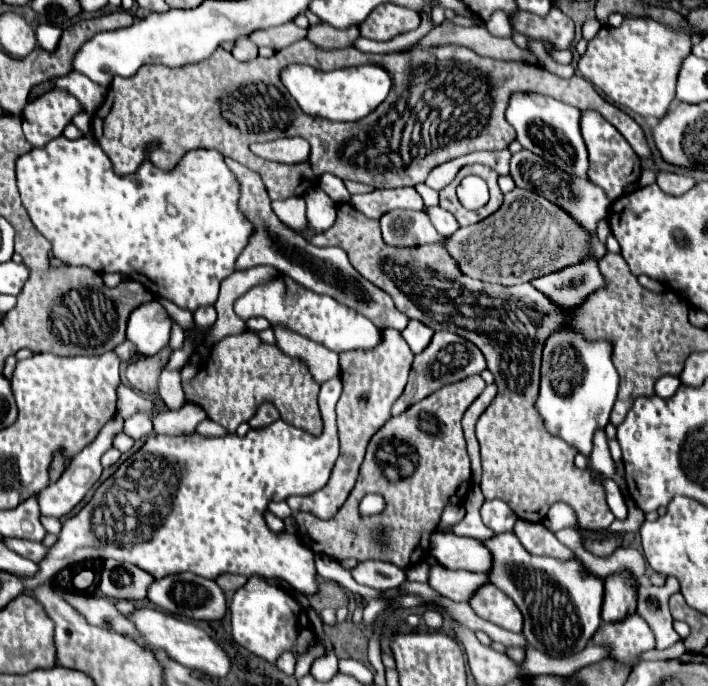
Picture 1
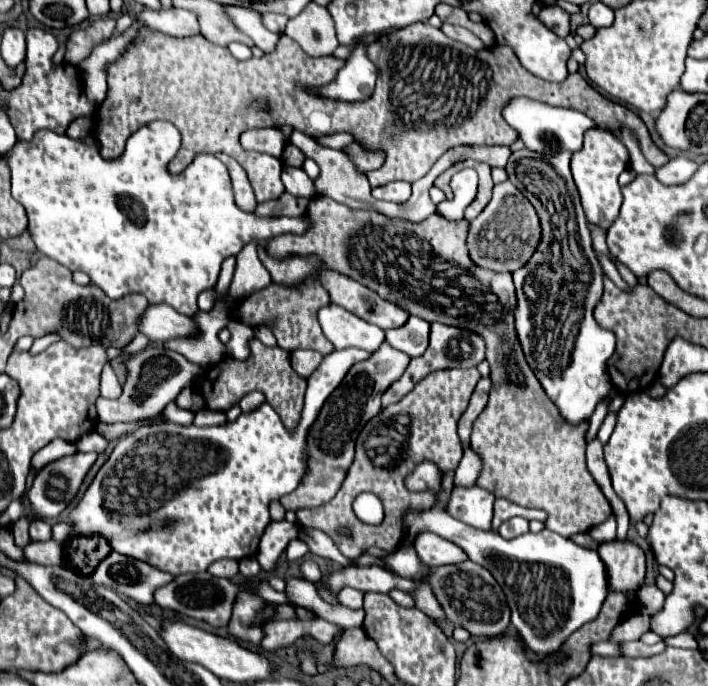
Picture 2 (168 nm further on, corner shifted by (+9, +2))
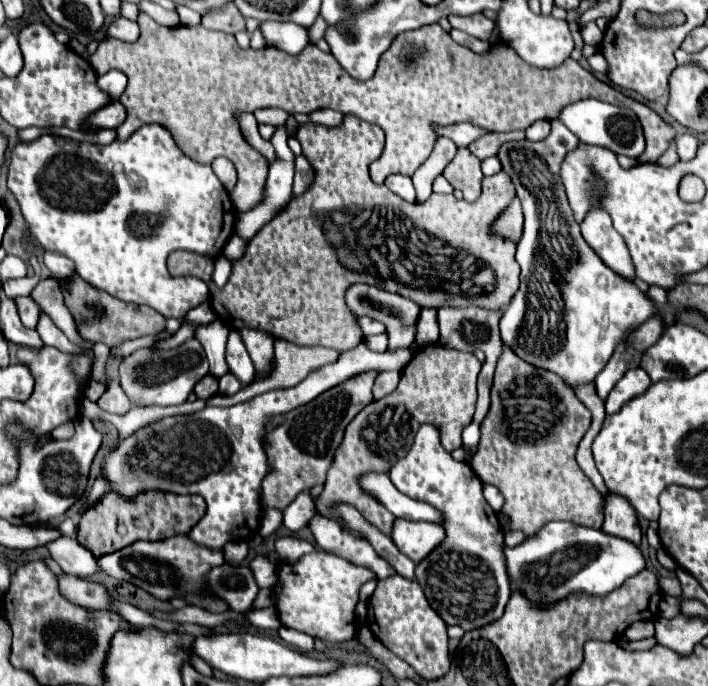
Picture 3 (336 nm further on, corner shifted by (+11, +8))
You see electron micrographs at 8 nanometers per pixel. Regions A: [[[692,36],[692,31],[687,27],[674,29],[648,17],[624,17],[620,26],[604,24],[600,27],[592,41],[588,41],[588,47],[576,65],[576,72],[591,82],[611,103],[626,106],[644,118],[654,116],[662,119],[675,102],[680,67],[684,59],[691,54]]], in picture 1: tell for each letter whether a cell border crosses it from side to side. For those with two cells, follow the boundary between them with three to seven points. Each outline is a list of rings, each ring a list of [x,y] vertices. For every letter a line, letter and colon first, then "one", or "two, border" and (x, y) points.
A: one

